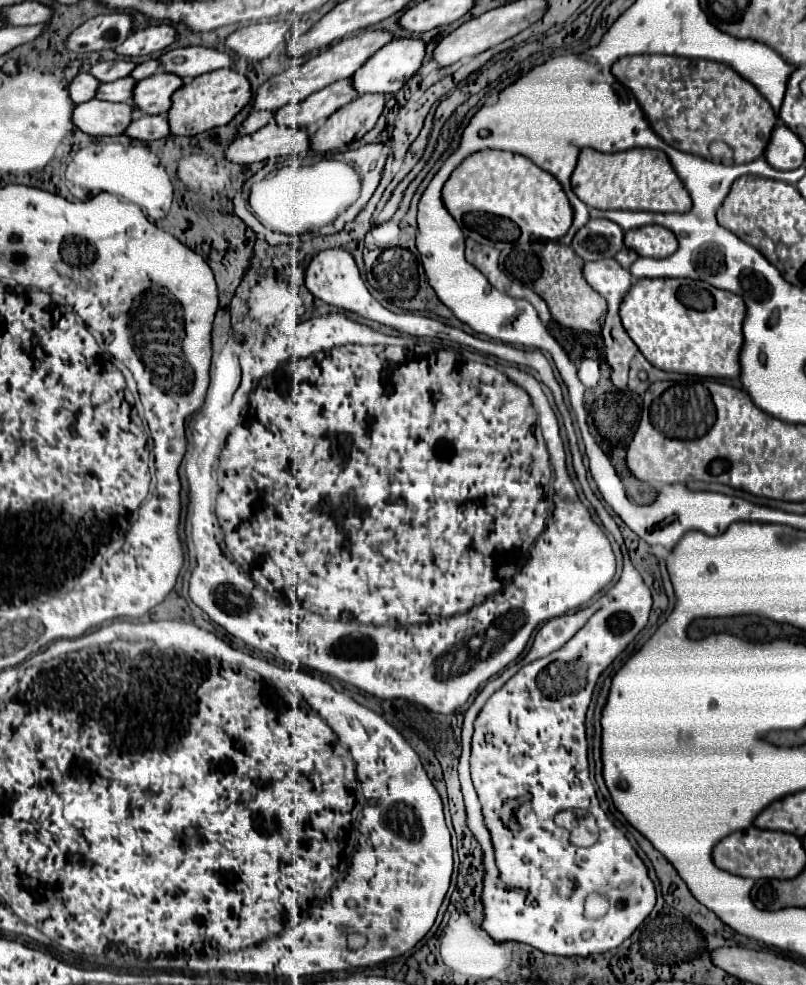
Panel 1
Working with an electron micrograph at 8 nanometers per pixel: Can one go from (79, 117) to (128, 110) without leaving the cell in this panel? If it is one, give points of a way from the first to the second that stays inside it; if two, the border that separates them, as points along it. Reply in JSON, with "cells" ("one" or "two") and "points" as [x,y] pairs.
{"cells":"one","points":[[103,106]]}

